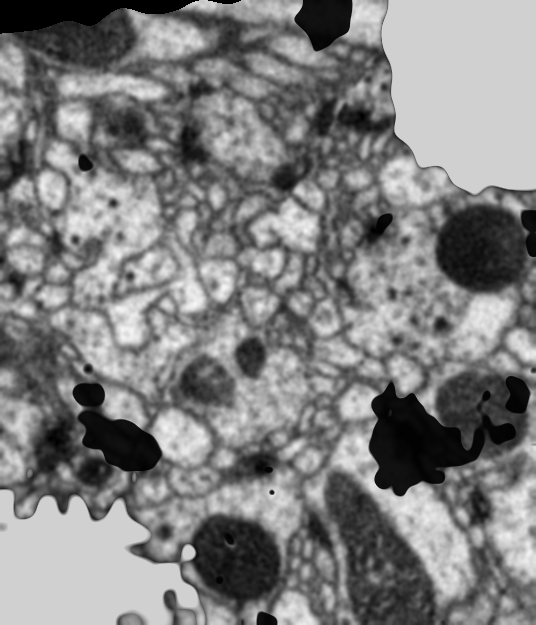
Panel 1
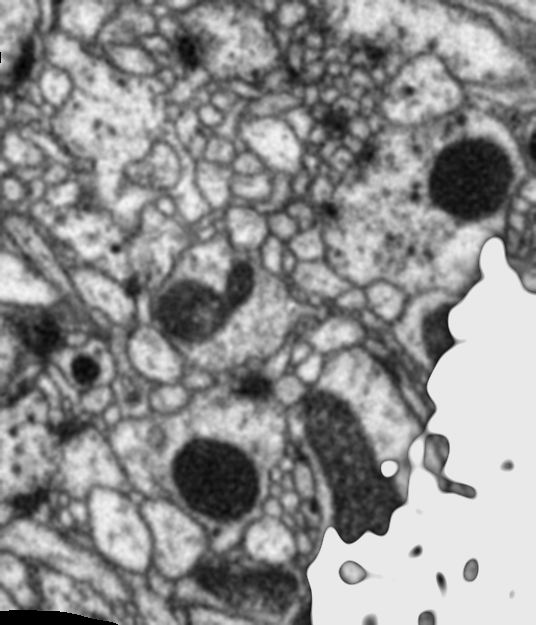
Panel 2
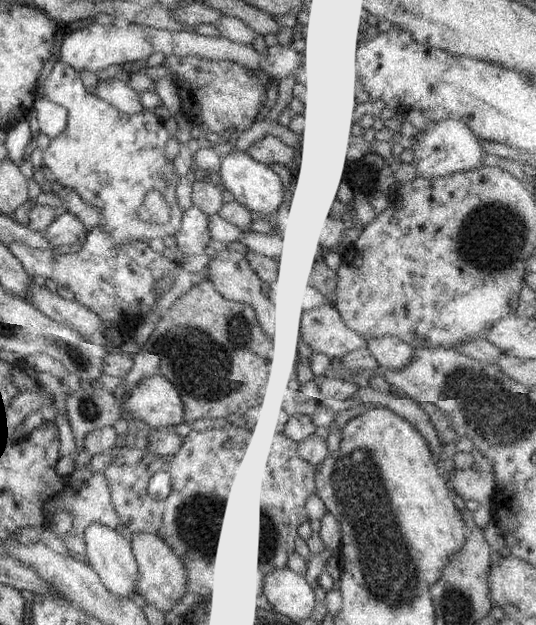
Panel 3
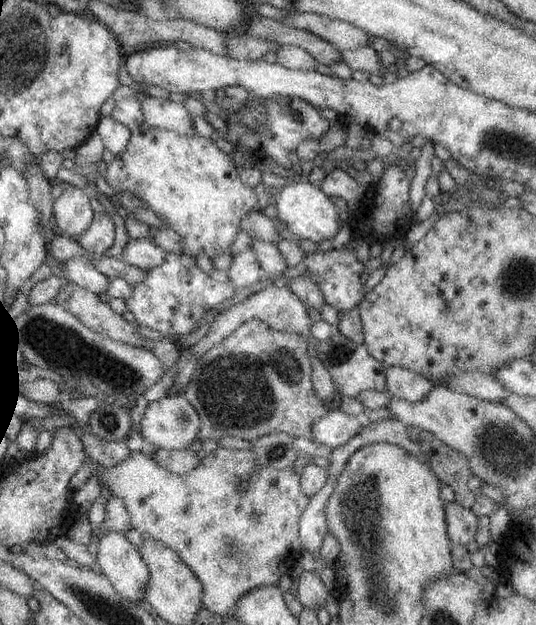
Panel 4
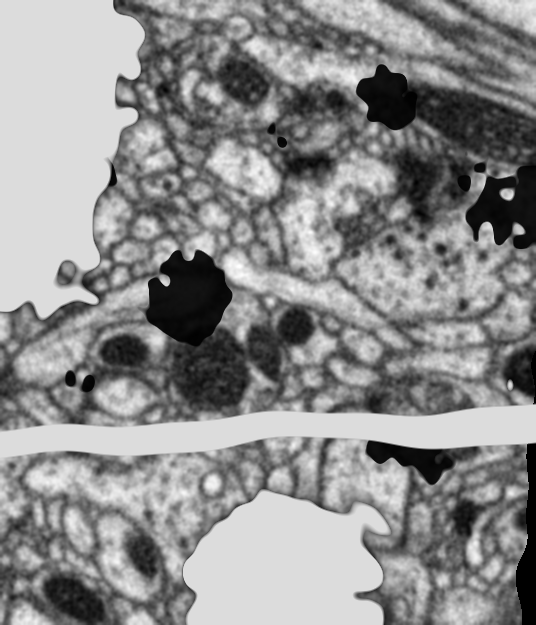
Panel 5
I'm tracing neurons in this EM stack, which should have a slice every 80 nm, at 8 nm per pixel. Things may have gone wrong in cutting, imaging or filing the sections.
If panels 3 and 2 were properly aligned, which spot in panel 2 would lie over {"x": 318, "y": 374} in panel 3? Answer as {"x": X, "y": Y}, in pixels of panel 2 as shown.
{"x": 308, "y": 322}

